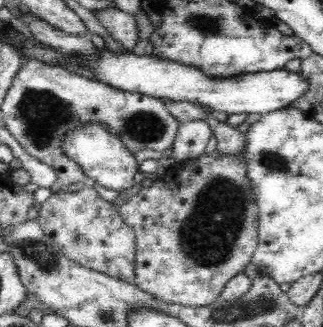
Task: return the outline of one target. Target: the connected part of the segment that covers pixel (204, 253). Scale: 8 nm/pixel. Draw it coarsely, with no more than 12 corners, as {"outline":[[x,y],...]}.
{"outline":[[245,160],[176,162],[118,207],[139,290],[211,305],[257,247]]}

